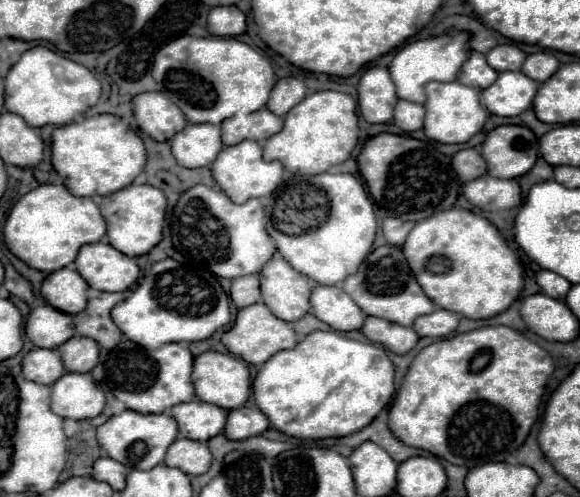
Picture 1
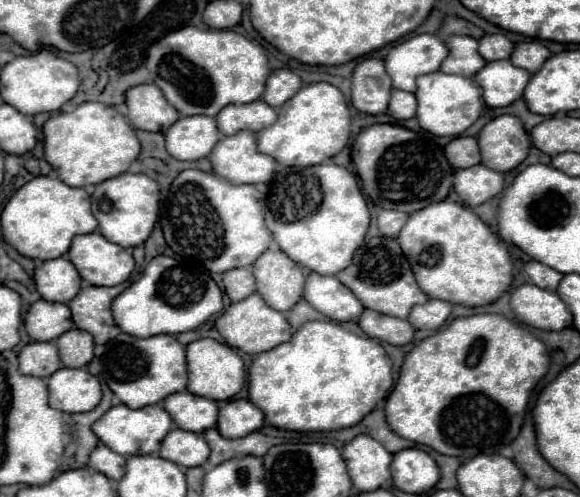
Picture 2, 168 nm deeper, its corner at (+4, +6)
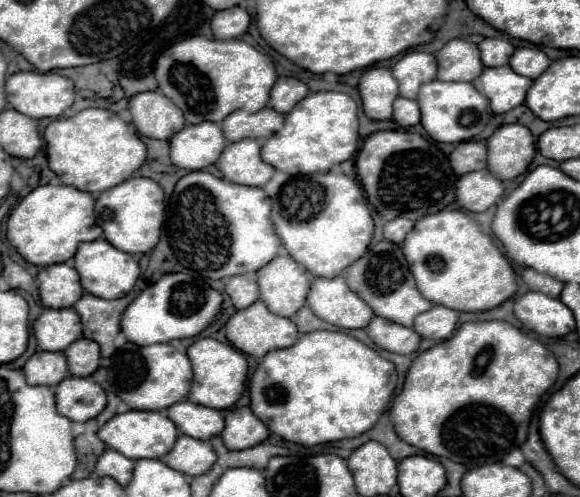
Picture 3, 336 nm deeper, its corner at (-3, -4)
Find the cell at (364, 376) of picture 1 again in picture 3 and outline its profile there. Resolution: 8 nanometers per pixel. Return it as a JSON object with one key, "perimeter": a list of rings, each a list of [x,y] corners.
{"perimeter":[[[312,331],[286,349],[274,349],[264,355],[250,377],[250,409],[276,435],[286,441],[314,447],[330,441],[342,441],[372,429],[388,407],[396,389],[396,369],[372,347],[342,331]]]}

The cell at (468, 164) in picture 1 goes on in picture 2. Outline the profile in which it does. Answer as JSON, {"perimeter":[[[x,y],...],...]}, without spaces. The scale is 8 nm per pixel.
{"perimeter":[[[457,137],[445,147],[445,157],[453,169],[467,169],[469,165],[479,165],[481,155],[475,137]]]}

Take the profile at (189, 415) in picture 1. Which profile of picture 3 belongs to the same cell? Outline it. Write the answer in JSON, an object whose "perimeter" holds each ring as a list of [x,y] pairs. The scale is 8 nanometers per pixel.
{"perimeter":[[[190,401],[174,403],[166,409],[168,417],[176,423],[178,431],[194,439],[210,439],[220,435],[224,429],[224,413],[212,411],[210,407],[200,407]]]}

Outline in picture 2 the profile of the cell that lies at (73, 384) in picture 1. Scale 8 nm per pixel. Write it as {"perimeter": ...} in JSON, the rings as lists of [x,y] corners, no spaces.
{"perimeter":[[[59,369],[49,377],[49,405],[63,413],[83,413],[101,401],[101,385],[87,369]]]}

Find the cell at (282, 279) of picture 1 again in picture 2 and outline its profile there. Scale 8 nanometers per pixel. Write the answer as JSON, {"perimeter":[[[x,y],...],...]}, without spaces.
{"perimeter":[[[265,251],[253,263],[253,273],[257,291],[271,309],[289,311],[301,301],[307,273],[283,251]]]}

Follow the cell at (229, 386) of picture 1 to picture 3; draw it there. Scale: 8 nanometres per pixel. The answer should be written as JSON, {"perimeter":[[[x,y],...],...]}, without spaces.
{"perimeter":[[[202,337],[188,347],[188,359],[190,359],[192,371],[194,371],[192,389],[188,393],[188,399],[192,403],[200,403],[200,405],[212,407],[212,409],[228,409],[240,399],[240,395],[244,391],[246,375],[248,375],[248,363],[246,363],[244,353],[240,353],[232,345],[220,343],[212,337]]]}

